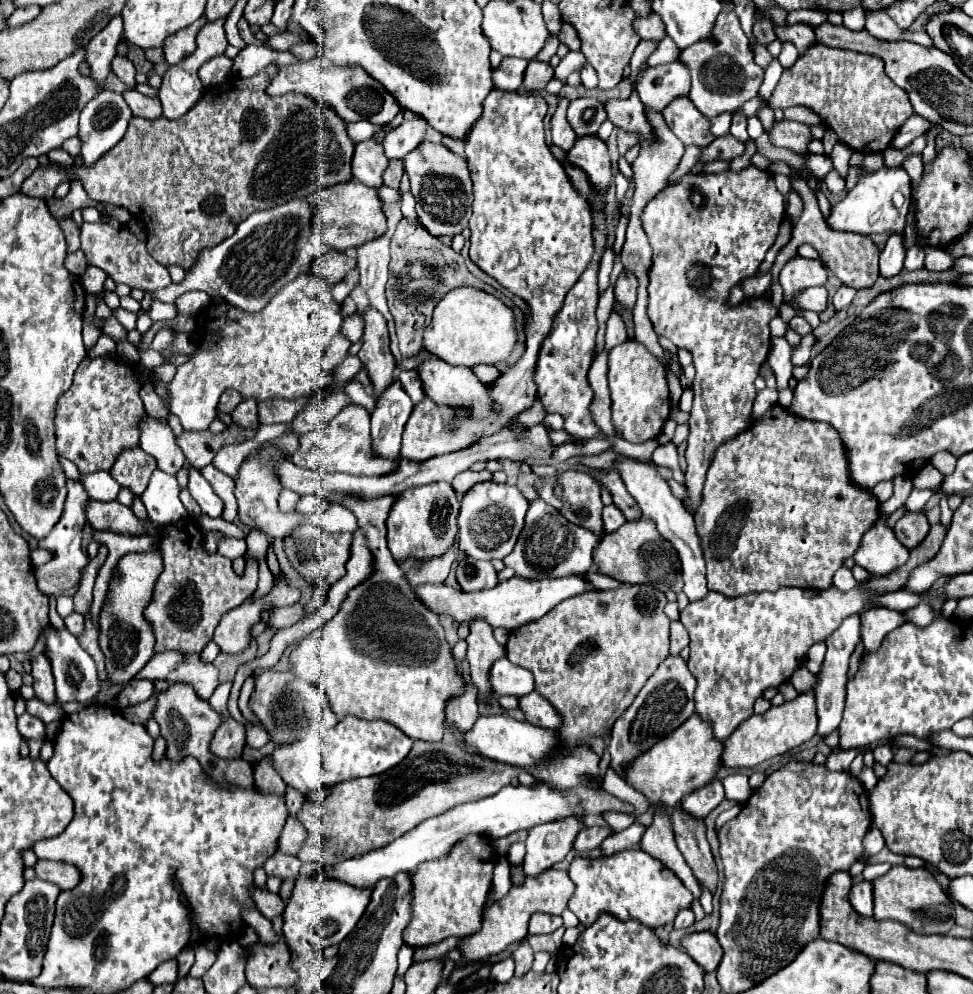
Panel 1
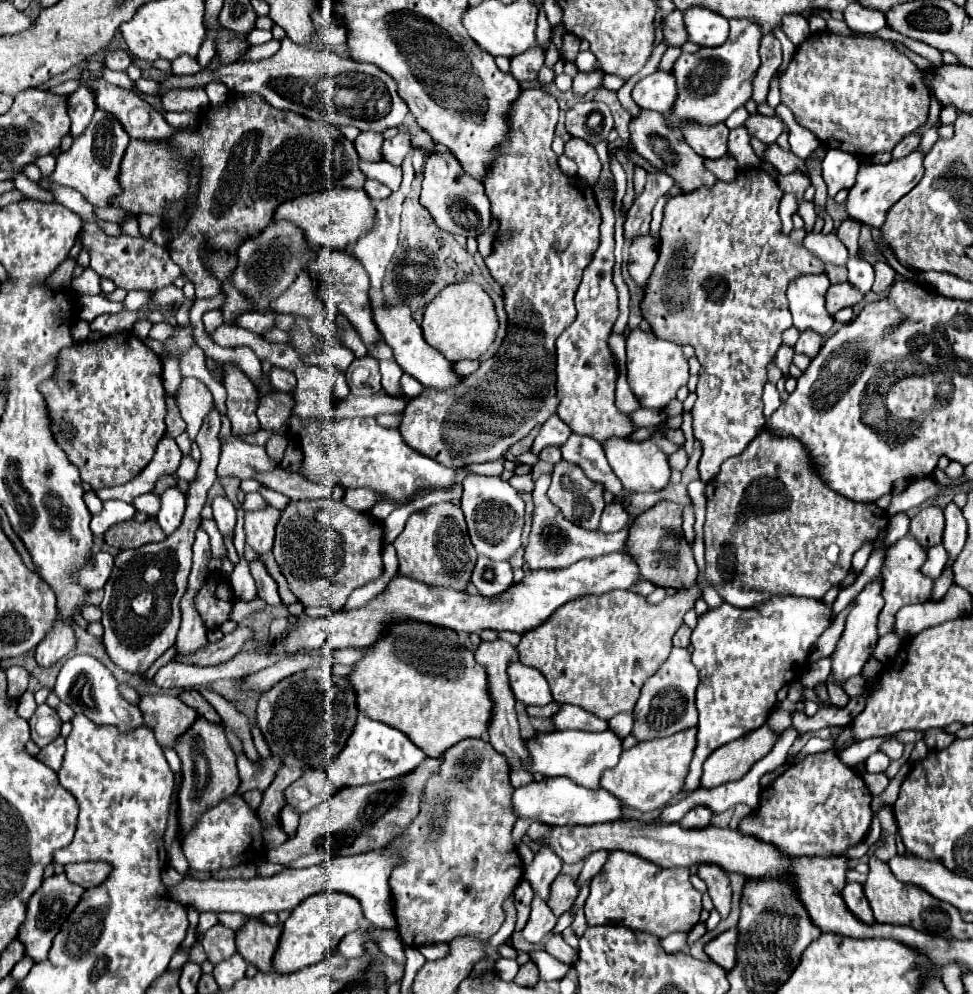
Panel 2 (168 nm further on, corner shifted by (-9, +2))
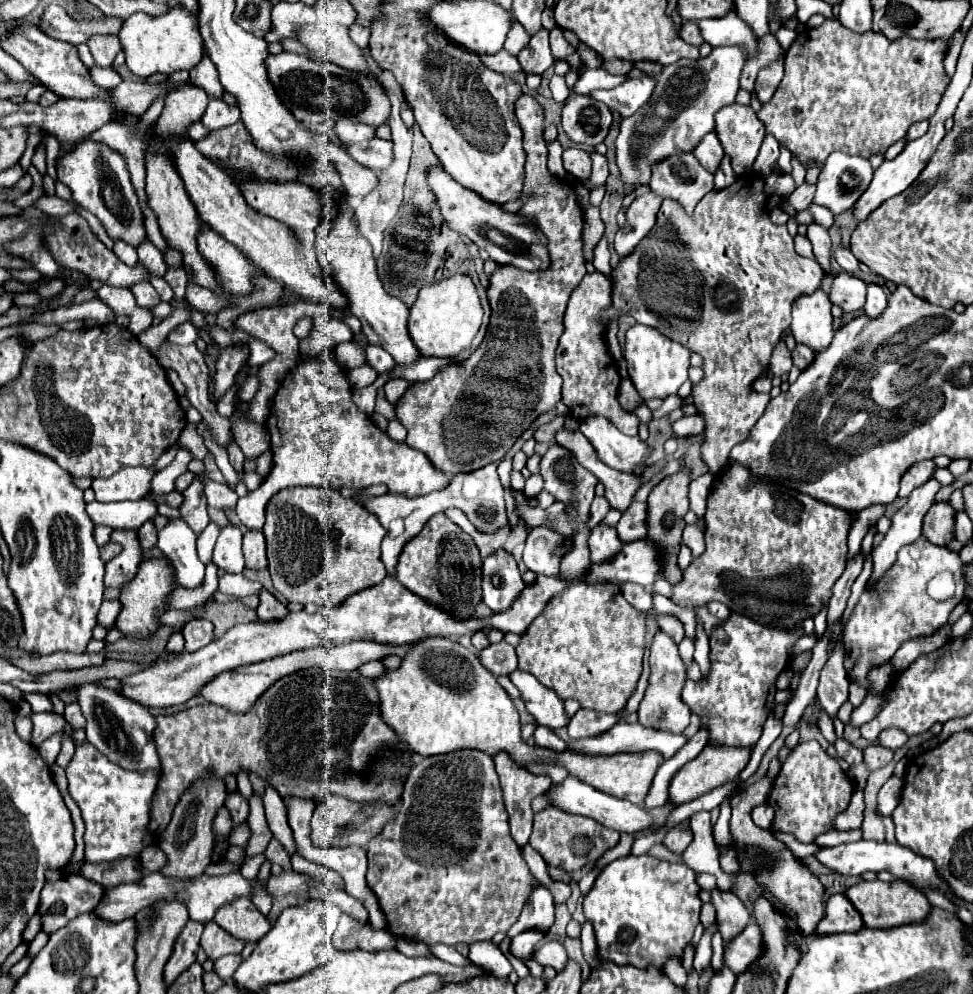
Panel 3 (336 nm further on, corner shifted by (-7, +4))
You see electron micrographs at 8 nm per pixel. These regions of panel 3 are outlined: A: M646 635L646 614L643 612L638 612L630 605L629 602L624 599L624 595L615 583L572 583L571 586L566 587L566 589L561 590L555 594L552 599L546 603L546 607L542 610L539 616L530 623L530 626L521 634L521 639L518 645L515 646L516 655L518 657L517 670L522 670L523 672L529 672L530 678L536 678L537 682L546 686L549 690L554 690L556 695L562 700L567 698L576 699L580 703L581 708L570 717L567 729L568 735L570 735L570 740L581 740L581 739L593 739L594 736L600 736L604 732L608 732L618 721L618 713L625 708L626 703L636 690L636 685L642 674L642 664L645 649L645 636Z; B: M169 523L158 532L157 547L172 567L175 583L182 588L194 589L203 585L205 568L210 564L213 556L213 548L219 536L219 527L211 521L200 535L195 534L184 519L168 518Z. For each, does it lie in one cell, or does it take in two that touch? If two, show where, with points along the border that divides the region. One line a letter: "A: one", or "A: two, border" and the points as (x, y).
A: two, border (581, 707), (599, 711), (617, 715)
B: two, border (197, 535), (197, 556), (205, 565)

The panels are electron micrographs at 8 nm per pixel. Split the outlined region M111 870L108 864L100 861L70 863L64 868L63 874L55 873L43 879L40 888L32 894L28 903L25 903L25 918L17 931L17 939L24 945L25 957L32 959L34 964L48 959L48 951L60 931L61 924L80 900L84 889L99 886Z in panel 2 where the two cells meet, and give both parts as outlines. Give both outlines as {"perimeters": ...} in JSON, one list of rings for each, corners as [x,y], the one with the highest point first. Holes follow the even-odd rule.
{"perimeters":[[[[100,861],[70,863],[64,868],[68,880],[77,886],[88,889],[99,886],[112,868]]],[[[66,873],[54,874],[44,878],[40,888],[32,894],[32,897],[25,903],[25,918],[17,931],[17,939],[24,945],[24,955],[32,959],[34,964],[39,964],[48,959],[48,951],[52,947],[56,934],[60,931],[61,924],[70,911],[80,900],[84,889],[68,880]]]]}

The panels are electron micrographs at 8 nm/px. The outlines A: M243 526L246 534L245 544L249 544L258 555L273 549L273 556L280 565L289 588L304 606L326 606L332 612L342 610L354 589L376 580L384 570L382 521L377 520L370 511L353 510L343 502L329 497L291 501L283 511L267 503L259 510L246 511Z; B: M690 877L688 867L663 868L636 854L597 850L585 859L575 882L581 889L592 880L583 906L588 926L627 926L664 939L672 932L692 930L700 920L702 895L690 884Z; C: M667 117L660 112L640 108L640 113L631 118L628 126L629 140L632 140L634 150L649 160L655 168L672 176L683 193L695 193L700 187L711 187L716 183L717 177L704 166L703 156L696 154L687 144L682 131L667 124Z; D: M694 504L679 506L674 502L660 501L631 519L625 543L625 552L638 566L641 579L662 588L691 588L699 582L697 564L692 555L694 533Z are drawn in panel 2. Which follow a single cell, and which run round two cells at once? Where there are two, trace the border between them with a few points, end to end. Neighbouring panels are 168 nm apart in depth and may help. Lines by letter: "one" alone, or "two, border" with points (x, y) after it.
A: two, border (282, 511), (275, 526), (273, 548)
B: two, border (610, 852), (602, 868), (590, 878)
C: one
D: two, border (683, 508), (681, 511), (683, 533), (691, 544)

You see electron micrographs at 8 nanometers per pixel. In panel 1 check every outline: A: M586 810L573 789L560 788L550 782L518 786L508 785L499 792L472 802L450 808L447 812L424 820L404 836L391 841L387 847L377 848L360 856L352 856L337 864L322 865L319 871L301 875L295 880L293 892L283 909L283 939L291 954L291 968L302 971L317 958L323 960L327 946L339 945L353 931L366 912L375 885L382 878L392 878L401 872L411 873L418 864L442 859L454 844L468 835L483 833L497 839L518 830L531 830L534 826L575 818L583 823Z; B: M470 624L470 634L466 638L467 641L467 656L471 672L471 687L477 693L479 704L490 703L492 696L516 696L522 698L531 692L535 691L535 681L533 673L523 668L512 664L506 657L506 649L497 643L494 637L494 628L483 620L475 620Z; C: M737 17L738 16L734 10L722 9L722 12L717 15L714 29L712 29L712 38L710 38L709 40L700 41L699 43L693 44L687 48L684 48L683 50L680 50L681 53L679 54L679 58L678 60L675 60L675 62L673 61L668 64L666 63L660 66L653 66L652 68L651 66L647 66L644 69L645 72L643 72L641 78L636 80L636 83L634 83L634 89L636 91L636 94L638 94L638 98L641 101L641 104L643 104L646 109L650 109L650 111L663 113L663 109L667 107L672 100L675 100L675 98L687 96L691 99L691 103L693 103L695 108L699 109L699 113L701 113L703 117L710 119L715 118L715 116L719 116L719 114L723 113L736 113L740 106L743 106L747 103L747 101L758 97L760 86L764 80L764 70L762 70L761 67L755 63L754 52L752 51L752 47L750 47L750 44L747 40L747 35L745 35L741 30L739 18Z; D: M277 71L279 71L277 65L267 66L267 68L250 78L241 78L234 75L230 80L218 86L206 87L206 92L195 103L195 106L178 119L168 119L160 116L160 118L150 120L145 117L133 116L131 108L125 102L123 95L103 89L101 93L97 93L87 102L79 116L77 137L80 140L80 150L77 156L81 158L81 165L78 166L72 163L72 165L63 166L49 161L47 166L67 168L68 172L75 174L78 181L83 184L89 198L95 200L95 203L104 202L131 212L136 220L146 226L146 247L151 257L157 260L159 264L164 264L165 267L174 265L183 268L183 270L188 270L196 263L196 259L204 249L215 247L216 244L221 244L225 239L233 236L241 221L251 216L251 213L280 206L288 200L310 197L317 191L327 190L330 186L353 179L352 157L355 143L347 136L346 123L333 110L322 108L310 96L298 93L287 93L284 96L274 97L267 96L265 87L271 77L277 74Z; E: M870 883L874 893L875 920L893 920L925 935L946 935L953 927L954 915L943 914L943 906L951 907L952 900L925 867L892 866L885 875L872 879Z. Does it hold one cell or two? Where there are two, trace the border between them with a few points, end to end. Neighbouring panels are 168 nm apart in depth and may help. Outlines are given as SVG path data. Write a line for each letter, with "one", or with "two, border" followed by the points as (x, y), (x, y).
A: two, border (319, 870), (327, 880), (332, 878), (348, 883), (351, 886), (366, 888), (371, 891)
B: two, border (505, 657), (500, 657), (490, 667), (489, 680), (494, 694)
C: two, border (678, 58), (688, 69), (689, 73), (690, 81), (687, 95)
D: two, border (133, 116), (128, 121), (122, 137), (98, 160), (87, 167), (80, 165)
E: one

